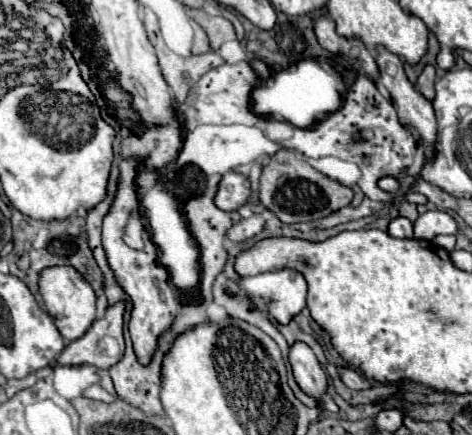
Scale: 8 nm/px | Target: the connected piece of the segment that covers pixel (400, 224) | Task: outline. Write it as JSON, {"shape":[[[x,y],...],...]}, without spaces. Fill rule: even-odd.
{"shape":[[[399,216],[399,218],[395,218],[391,224],[389,224],[389,230],[387,230],[391,236],[395,236],[395,238],[413,238],[413,224],[407,220],[407,218],[403,218],[403,216]]]}

